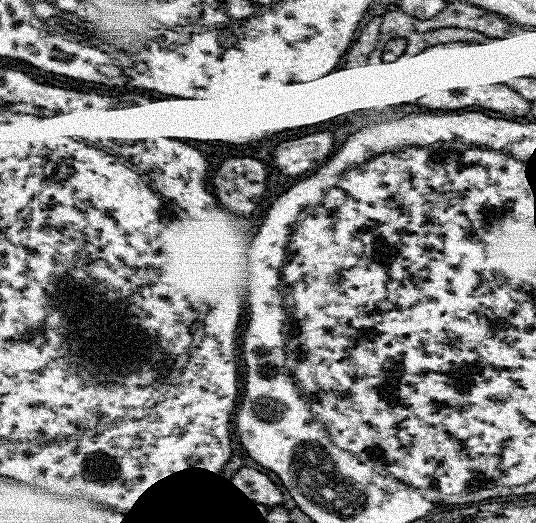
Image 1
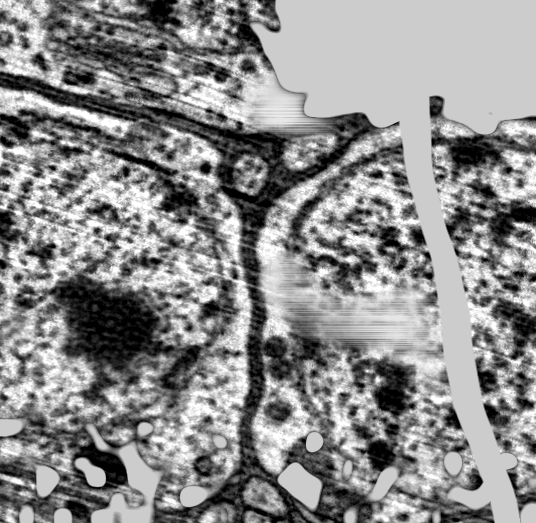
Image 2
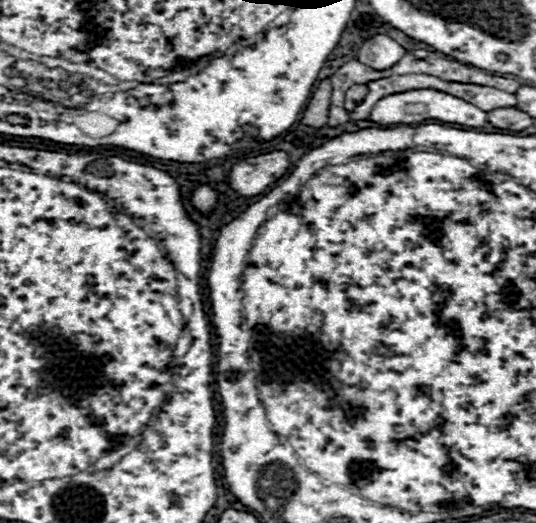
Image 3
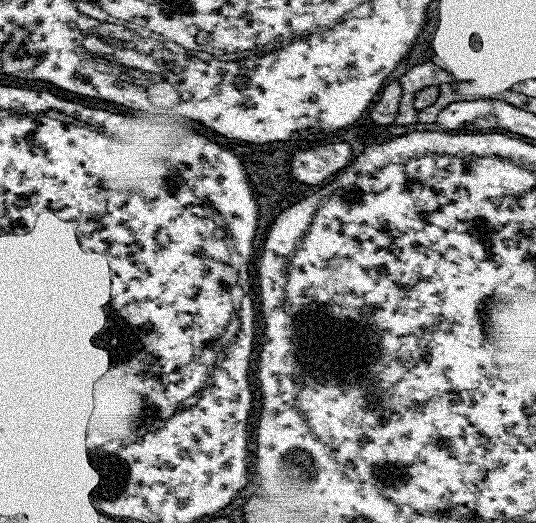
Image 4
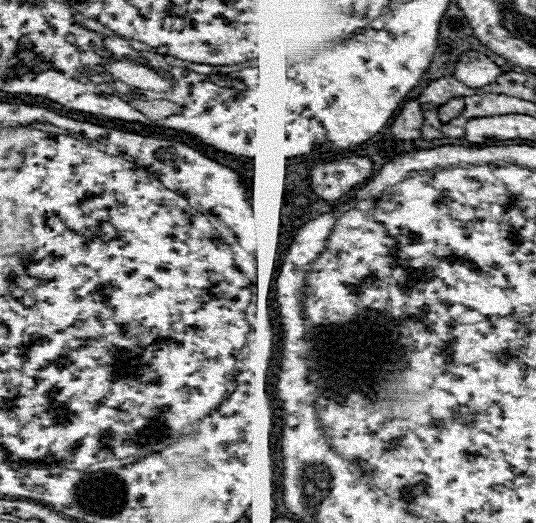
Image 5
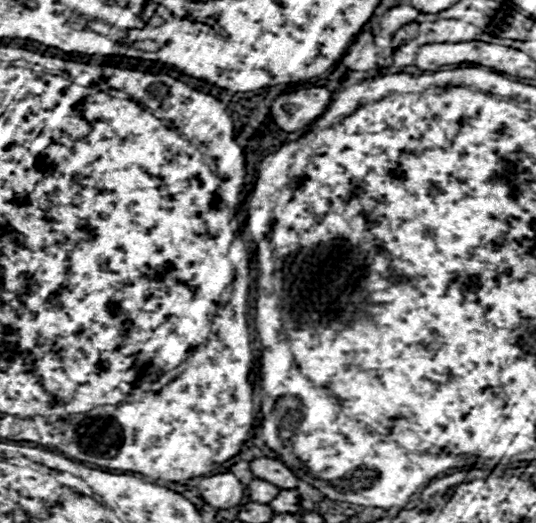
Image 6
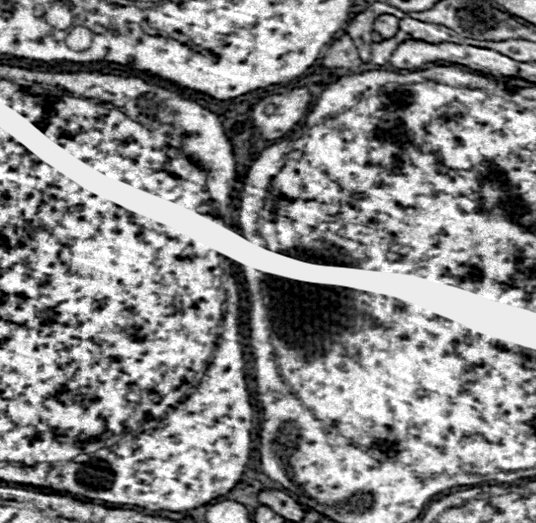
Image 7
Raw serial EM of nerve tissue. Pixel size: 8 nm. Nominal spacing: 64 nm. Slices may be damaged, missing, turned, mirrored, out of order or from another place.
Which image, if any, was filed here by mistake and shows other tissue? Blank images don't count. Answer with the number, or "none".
none

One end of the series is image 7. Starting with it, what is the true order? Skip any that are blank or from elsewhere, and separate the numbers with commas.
7, 6, 5, 4, 3, 2, 1

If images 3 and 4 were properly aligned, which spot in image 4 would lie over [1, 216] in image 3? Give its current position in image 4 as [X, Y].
[60, 177]

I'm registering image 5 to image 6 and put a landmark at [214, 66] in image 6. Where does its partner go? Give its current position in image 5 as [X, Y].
[231, 131]

